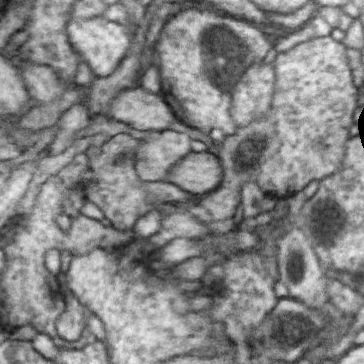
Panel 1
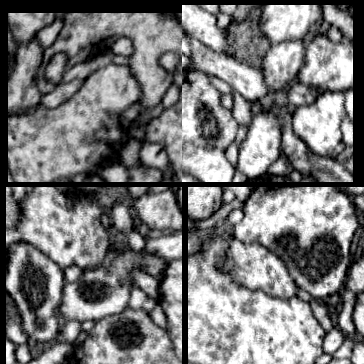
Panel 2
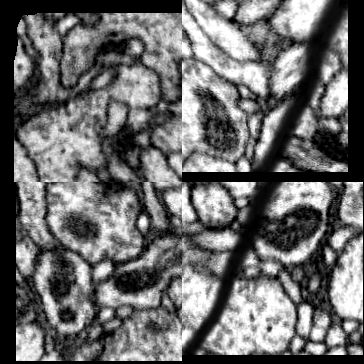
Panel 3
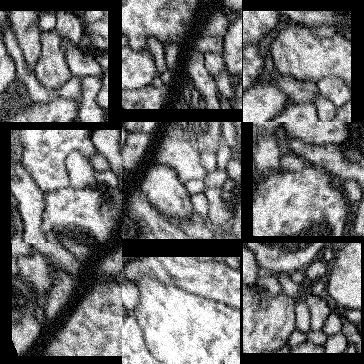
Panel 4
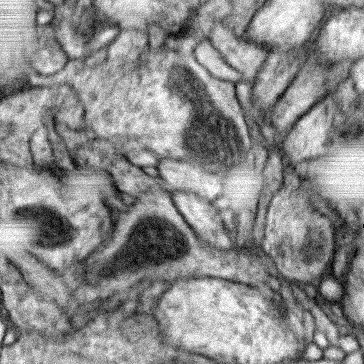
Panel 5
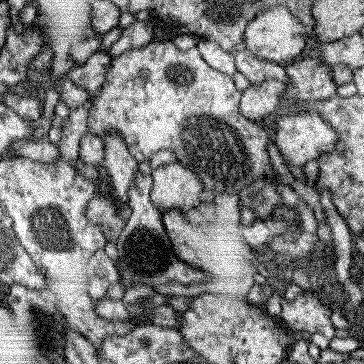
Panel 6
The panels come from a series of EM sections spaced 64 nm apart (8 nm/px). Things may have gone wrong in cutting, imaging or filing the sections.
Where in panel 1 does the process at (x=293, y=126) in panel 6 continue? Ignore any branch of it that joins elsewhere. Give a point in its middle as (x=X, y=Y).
(x=101, y=41)

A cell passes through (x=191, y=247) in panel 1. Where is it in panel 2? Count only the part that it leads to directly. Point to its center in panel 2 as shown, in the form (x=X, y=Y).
(x=115, y=174)

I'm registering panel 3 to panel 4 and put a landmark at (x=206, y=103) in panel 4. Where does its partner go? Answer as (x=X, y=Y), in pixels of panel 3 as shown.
(x=239, y=134)

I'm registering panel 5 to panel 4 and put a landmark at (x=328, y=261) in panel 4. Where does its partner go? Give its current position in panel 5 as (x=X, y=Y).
(x=338, y=279)

